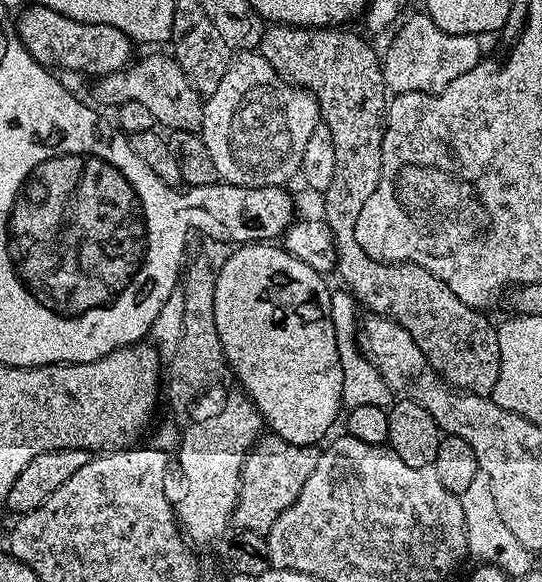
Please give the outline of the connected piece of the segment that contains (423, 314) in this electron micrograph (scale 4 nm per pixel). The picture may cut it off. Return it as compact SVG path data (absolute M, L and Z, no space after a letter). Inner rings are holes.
M270 24L262 31L262 39L256 48L257 53L264 56L264 60L268 60L268 64L272 64L272 68L281 78L286 81L289 86L299 86L301 90L307 90L310 95L318 101L318 112L320 115L321 125L328 128L328 132L332 132L332 144L336 147L336 173L332 175L332 184L328 184L328 188L324 191L326 198L322 202L321 213L324 220L328 224L328 228L334 237L334 250L338 253L338 261L336 263L337 273L342 273L345 289L354 295L357 305L370 309L369 313L374 316L385 316L393 322L398 322L412 336L412 340L416 340L416 344L426 355L427 360L432 364L432 368L437 374L455 390L463 391L467 394L480 394L490 396L494 393L494 385L500 376L500 340L495 323L486 319L487 315L480 310L473 310L468 304L464 304L464 300L460 300L460 296L456 296L456 292L452 292L452 288L448 288L436 276L432 276L432 272L428 272L424 268L420 268L411 262L377 262L368 256L368 252L364 252L364 248L360 248L360 243L356 241L356 216L360 212L362 202L368 200L368 196L372 196L372 192L376 188L376 184L380 180L380 172L382 171L382 141L384 140L384 132L386 131L386 107L388 105L388 91L386 89L386 81L382 75L382 60L379 51L374 51L364 39L358 34L353 34L350 28L331 28L329 26L279 26Z

